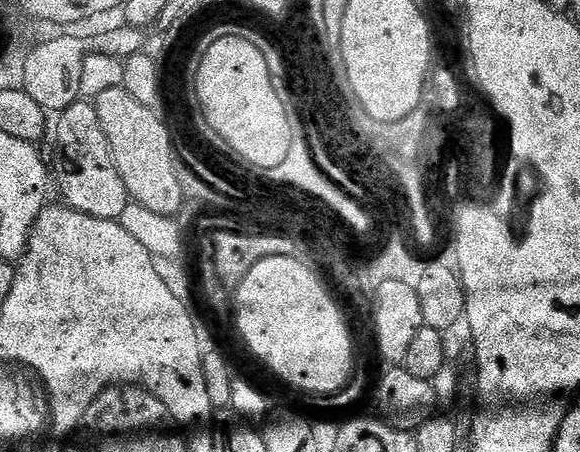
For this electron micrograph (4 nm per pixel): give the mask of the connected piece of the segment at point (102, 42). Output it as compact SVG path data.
M133 25L120 28L94 38L62 38L52 42L41 43L32 51L26 53L23 62L25 80L23 89L43 110L51 114L58 114L78 101L80 97L79 84L82 76L83 60L90 54L101 54L126 60L144 51L145 38L142 31Z

